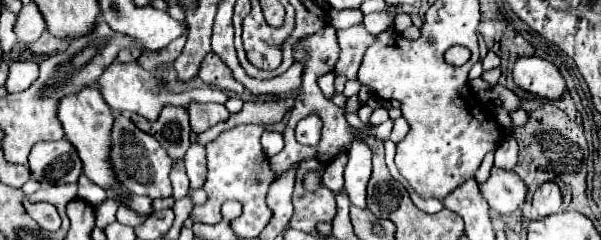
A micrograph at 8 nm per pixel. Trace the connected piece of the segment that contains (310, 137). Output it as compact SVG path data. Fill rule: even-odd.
M306 116L296 126L296 140L316 146L320 140L320 118L318 116Z

